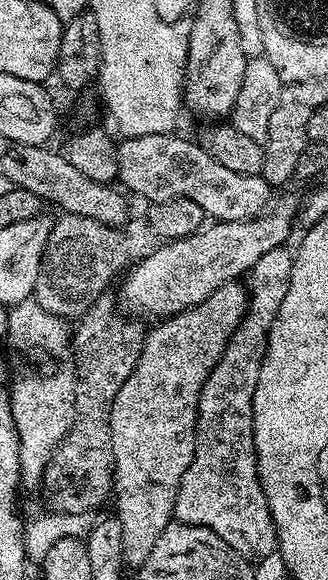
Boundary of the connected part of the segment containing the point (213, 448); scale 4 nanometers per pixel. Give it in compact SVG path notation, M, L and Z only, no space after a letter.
M287 246L262 253L246 276L248 308L218 365L206 377L198 401L194 461L182 477L172 510L175 522L209 527L243 559L255 561L277 554L276 530L266 497L256 476L256 450L252 436L252 398L258 385L268 334L276 320L282 297L290 289L293 252Z

